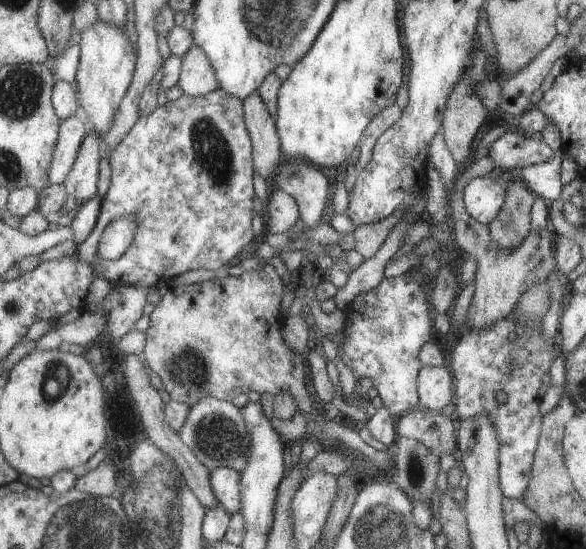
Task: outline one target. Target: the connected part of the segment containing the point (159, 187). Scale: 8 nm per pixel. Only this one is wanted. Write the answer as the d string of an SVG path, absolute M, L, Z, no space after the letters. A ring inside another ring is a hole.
M215 90L211 94L199 96L199 98L191 98L182 95L178 100L168 101L164 106L157 106L148 116L140 116L137 123L131 128L131 131L119 142L117 148L111 152L110 164L112 169L111 186L109 192L105 194L101 204L101 211L93 231L79 246L77 246L77 254L83 262L89 262L95 270L95 276L107 280L111 285L123 286L160 286L165 280L171 280L181 276L182 274L192 270L213 270L216 271L222 266L227 266L235 256L238 256L251 241L256 237L252 226L253 199L256 196L254 191L254 166L253 166L253 148L249 132L245 126L244 120L244 104L239 98L227 94L225 90ZM131 214L133 218L137 218L137 232L135 238L129 246L129 250L118 260L102 260L99 258L98 247L103 235L103 230L119 216Z

